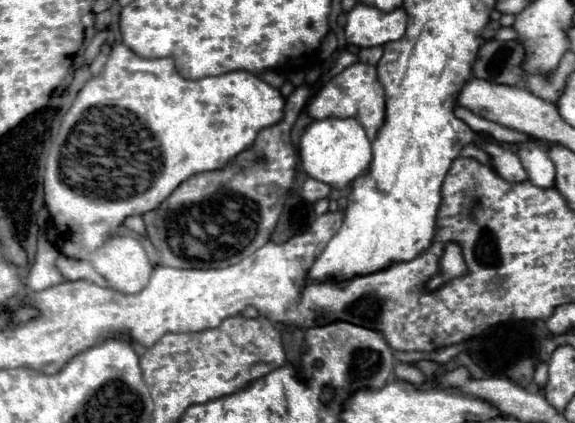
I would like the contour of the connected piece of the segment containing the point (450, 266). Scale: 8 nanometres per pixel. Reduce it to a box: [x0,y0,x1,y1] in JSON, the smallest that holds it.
[428,243,466,289]

